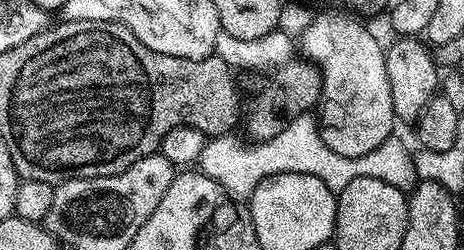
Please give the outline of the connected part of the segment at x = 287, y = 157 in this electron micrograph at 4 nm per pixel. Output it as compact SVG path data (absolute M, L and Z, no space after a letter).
M296 121L273 137L265 141L246 141L235 137L233 133L210 138L201 151L200 170L237 199L247 199L260 183L276 174L307 174L323 179L327 189L339 194L351 180L362 176L360 159L343 157L329 149L320 135L320 130L311 124L303 129L302 122Z

